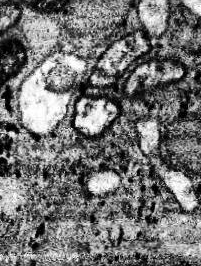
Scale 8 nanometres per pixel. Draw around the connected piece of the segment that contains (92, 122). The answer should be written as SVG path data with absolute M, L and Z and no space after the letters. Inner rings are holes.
M81 97L75 103L73 127L83 137L99 137L119 115L117 103L105 97Z

